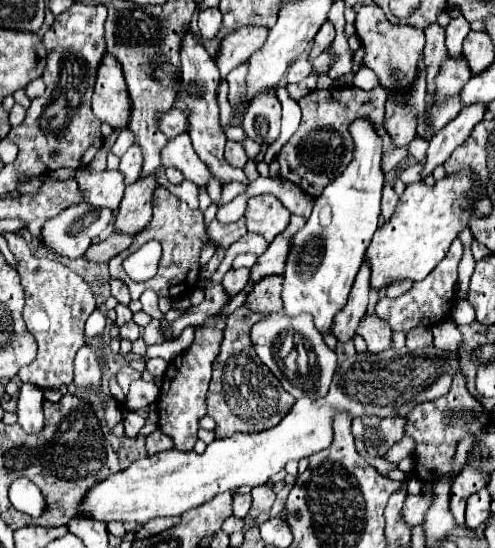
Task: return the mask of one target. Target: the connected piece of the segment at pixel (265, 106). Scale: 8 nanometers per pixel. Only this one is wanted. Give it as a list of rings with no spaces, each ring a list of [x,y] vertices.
[[[260,91],[260,95],[250,99],[244,117],[244,133],[256,143],[274,143],[280,133],[280,117],[282,107],[276,91]]]

